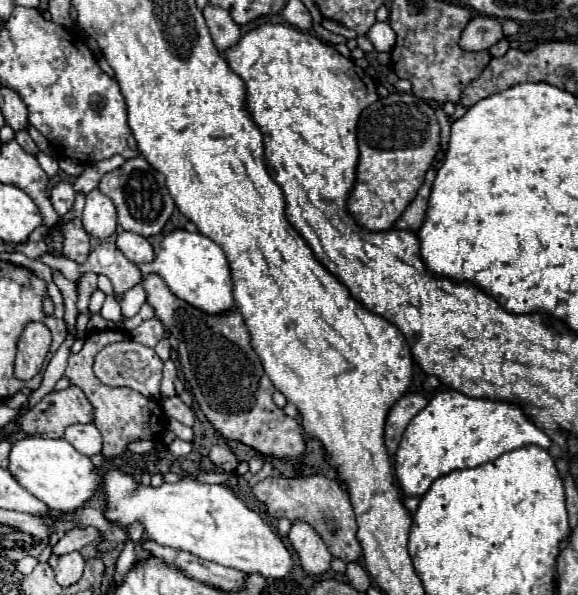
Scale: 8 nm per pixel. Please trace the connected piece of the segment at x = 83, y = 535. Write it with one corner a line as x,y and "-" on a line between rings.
93,527
87,529
71,529
67,531
55,545
53,545
53,553
57,557
73,553
73,551
81,551
87,543
93,543
99,537
99,533

